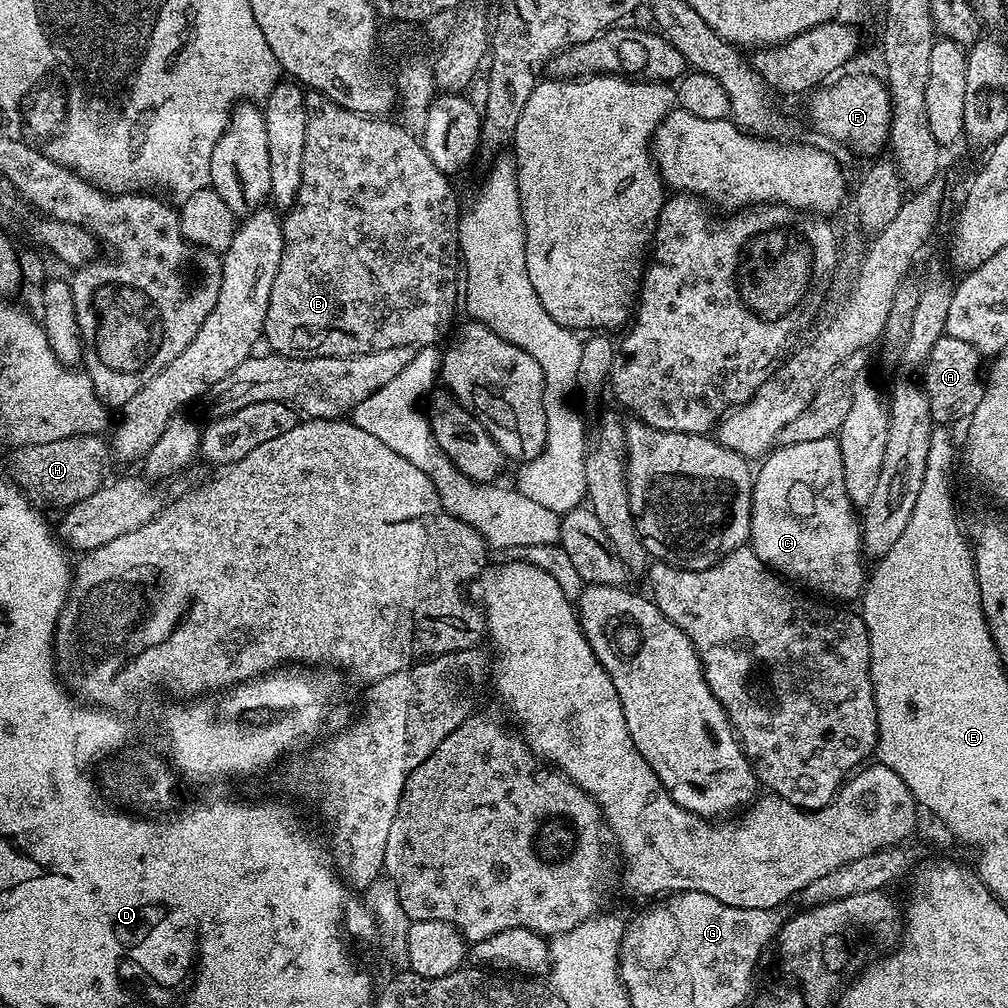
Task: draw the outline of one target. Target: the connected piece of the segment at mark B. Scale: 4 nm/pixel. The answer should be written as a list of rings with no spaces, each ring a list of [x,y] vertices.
[[[311,90],[304,93],[306,110],[306,140],[302,146],[302,176],[298,194],[291,208],[282,220],[284,249],[278,274],[274,274],[274,286],[270,290],[270,306],[266,310],[263,339],[273,353],[282,356],[354,356],[361,350],[386,352],[397,346],[416,346],[425,340],[435,341],[439,332],[448,328],[448,312],[458,308],[456,284],[458,269],[461,267],[460,218],[462,203],[452,189],[449,173],[438,170],[430,162],[423,143],[409,132],[400,122],[391,124],[391,119],[363,116],[360,112],[338,106],[329,96]]]

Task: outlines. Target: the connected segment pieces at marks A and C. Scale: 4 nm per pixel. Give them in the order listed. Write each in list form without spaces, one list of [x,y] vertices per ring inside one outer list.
[[[946,334],[938,338],[938,342],[934,342],[934,350],[930,350],[928,360],[924,363],[922,387],[928,395],[930,414],[937,425],[952,424],[955,420],[967,421],[974,414],[974,410],[978,410],[978,402],[982,402],[982,394],[986,387],[982,372],[980,376],[980,360],[982,361],[982,353],[977,348],[953,336]]]
[[[827,436],[818,442],[780,446],[761,464],[752,481],[750,547],[773,572],[805,584],[809,593],[817,592],[812,594],[825,601],[859,601],[866,587],[862,524],[852,517],[854,506],[846,494],[839,439]]]

